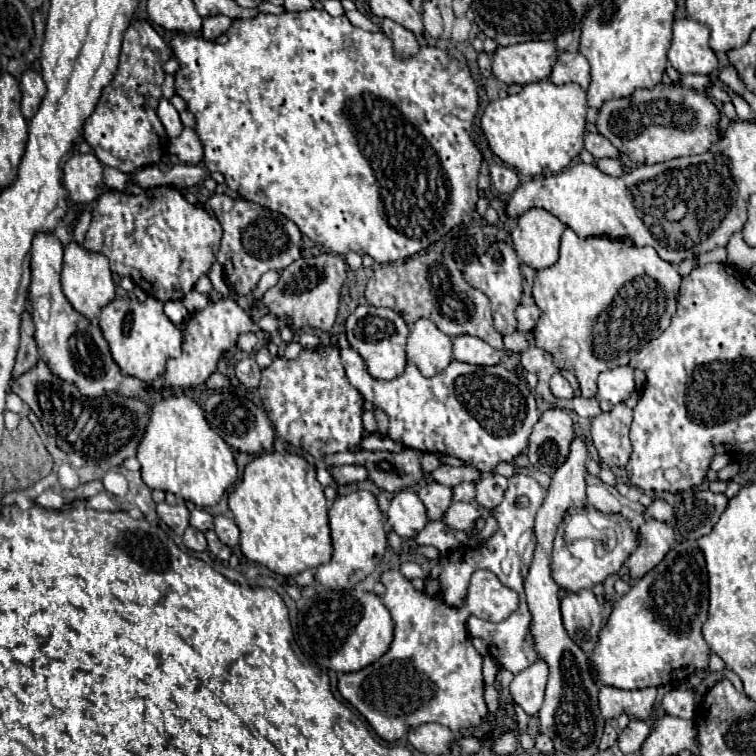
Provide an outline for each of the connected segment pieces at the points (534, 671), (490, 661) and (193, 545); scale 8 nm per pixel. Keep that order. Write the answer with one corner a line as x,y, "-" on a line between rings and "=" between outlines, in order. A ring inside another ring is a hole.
537,659
531,667
517,673
515,679
511,681
511,685
509,685
511,701
515,705
523,707
523,711
529,717
537,715
541,709
541,703
543,703
545,683
547,683
547,667
545,667
545,663
541,663
541,659
=
491,655
483,657
483,679
485,679
485,685
493,685
493,683
495,683
497,671
499,671
497,661
495,661
=
187,527
187,529
185,529
183,543
185,543
187,549
193,549
193,551
205,551
205,549
207,549
205,535
203,535
201,531
197,531
195,527

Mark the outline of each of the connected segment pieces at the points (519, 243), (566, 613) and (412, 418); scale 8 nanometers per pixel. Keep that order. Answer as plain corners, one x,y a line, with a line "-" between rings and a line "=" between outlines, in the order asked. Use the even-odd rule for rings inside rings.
529,209
517,217
511,237
519,261
537,271
551,267
559,259
559,239
563,231
565,225
545,209
=
583,589
577,593
567,593
561,599
561,613
569,637
585,653
593,653
601,631
601,605
593,591
=
339,341
339,349
351,385
367,401
387,413
387,437
407,449
451,455
475,465
481,473
489,473
499,463
513,461
527,449
533,425
541,417
527,383
501,363
479,367
451,361
443,373
429,379
409,363
401,377
377,381
367,373
363,357
349,347
347,341

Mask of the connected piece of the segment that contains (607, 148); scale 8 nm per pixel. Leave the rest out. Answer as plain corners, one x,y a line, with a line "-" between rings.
587,131
585,137
583,137
583,141
585,141
585,149
593,157
613,157
613,159
619,157
619,151
605,137
601,137
599,133
589,133

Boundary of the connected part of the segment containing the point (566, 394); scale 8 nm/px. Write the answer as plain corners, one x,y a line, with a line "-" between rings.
559,371
551,377
551,393
557,399
573,399
573,389
571,389
571,385
567,383
567,379

